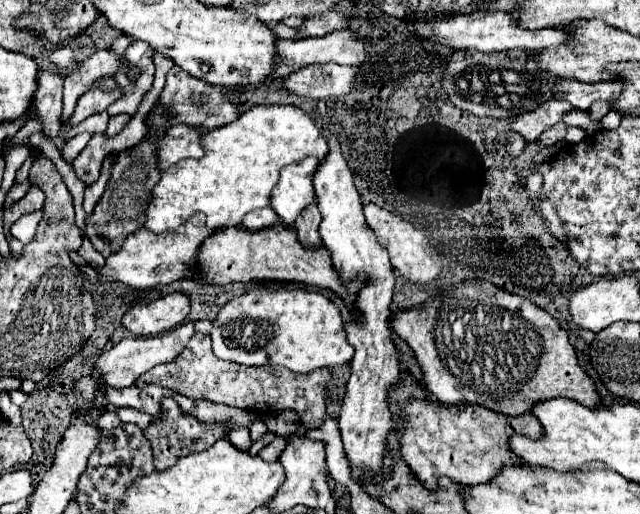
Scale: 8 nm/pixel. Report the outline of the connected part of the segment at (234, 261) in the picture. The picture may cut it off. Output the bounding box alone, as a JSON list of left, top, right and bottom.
[198,221,358,305]

